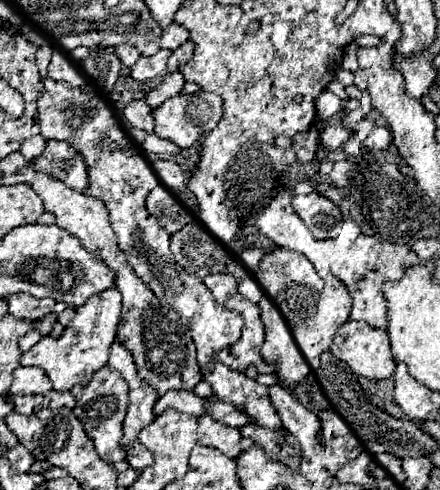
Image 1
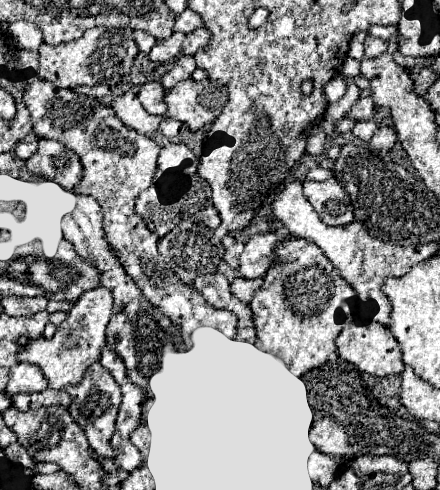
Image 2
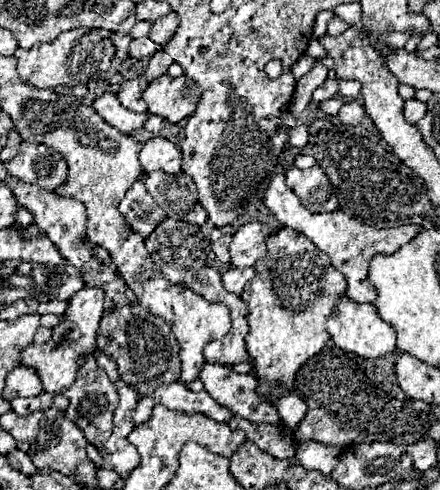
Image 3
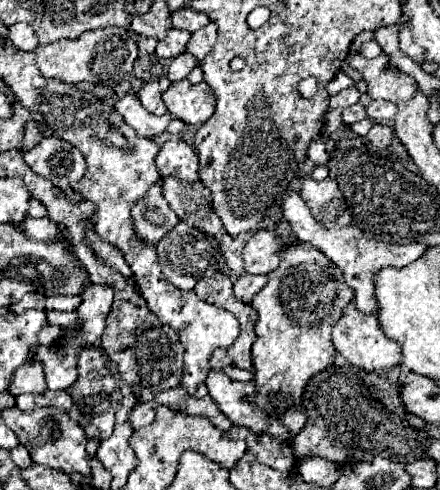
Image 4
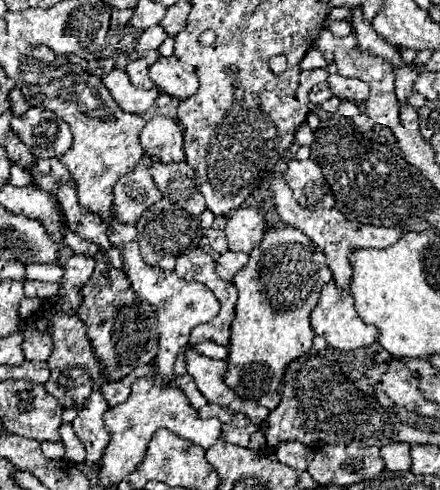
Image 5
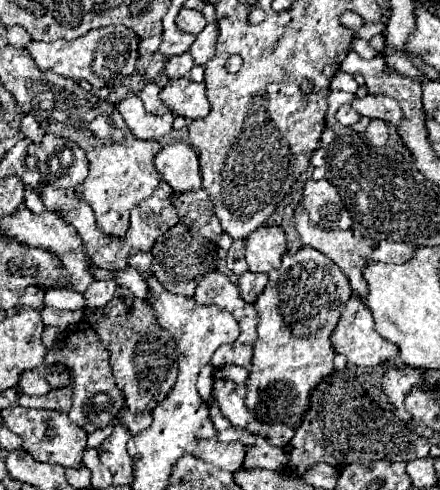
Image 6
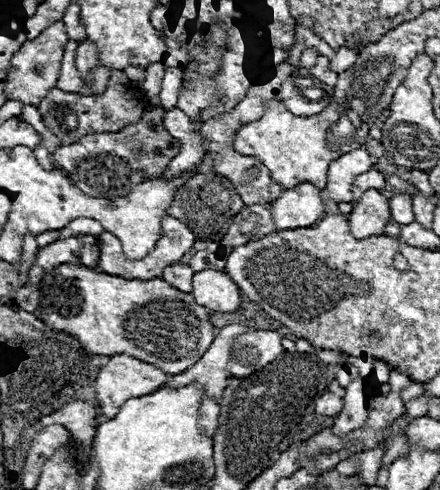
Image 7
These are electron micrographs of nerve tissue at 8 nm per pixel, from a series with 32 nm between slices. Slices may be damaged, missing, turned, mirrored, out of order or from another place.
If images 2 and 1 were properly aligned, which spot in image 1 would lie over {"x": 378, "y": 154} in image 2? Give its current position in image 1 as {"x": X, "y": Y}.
{"x": 372, "y": 153}

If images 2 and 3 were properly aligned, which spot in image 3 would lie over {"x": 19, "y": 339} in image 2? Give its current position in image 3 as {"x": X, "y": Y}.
{"x": 12, "y": 344}

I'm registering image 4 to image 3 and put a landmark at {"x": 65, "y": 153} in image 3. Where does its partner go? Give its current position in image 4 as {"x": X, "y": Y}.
{"x": 82, "y": 151}

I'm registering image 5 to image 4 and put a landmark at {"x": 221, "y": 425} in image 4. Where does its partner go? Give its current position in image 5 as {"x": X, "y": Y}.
{"x": 197, "y": 402}

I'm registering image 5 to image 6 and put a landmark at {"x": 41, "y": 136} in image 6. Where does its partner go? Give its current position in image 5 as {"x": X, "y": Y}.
{"x": 27, "y": 107}

